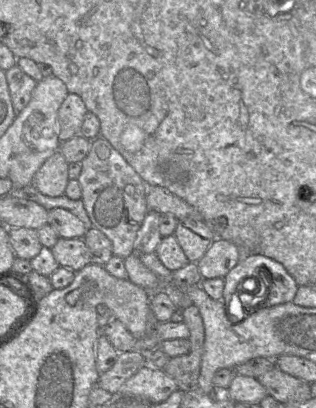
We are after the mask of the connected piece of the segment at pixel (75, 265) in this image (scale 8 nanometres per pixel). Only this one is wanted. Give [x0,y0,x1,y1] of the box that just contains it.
[51,237,91,272]

